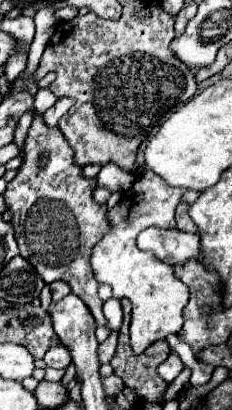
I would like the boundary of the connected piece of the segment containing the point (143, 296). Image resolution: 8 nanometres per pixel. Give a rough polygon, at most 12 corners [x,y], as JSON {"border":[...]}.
{"border":[[143,173],[107,213],[97,281],[131,301],[131,347],[175,335],[189,299],[173,267],[139,251],[175,227],[187,189]]}

